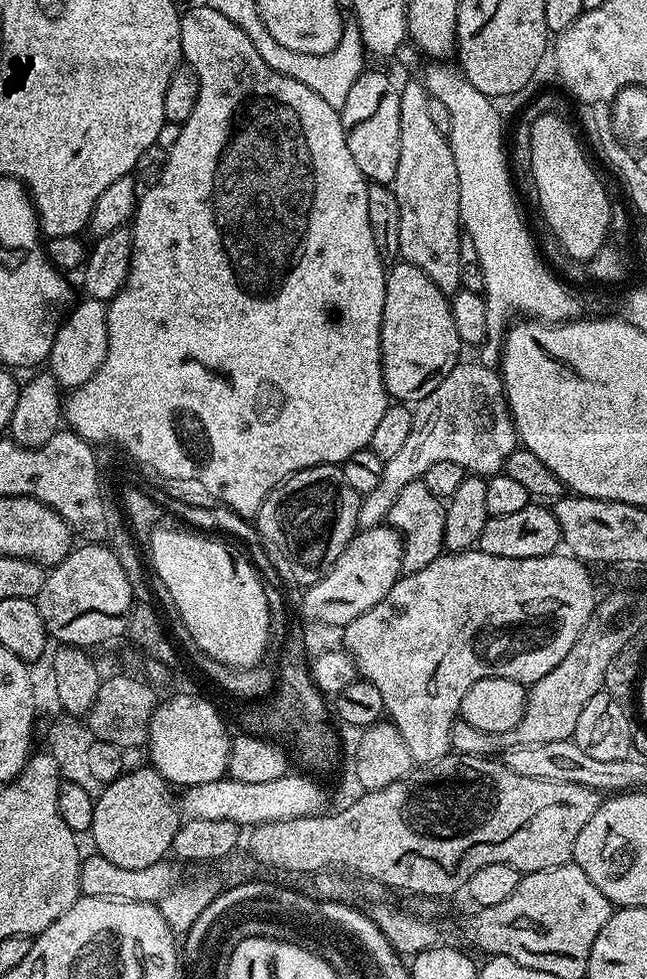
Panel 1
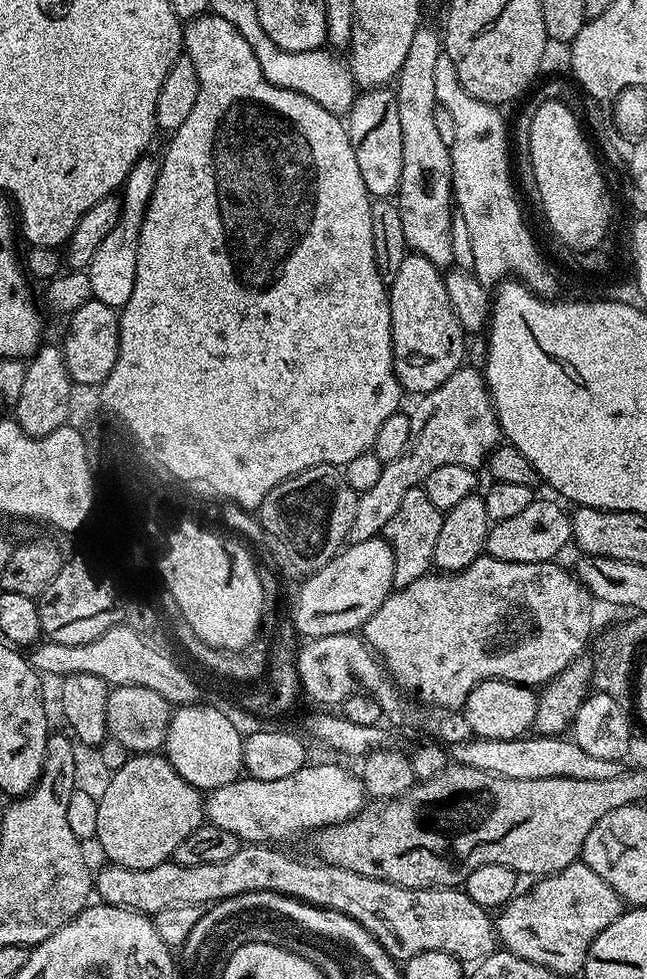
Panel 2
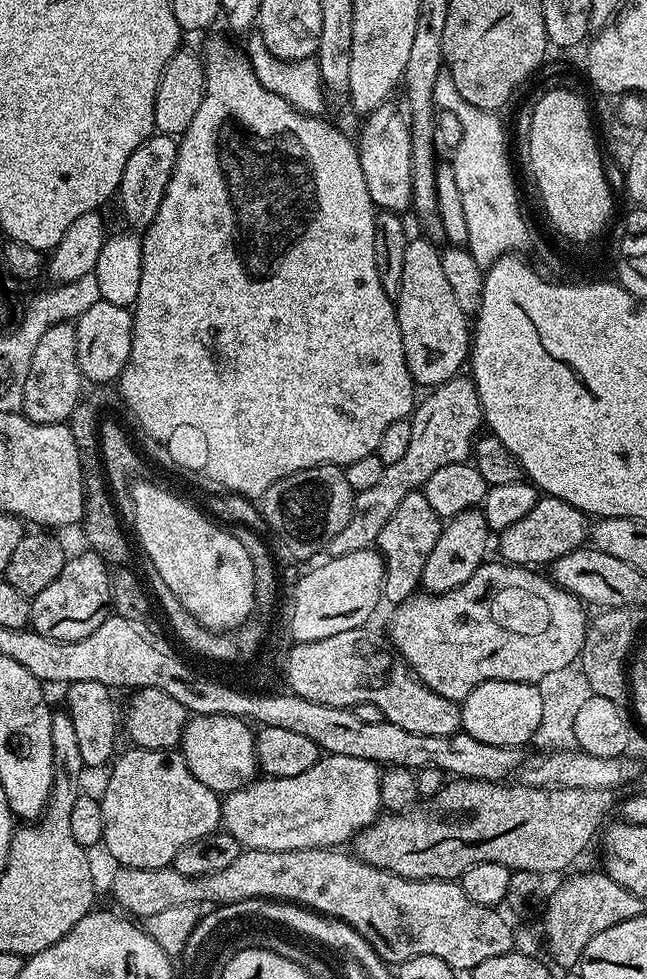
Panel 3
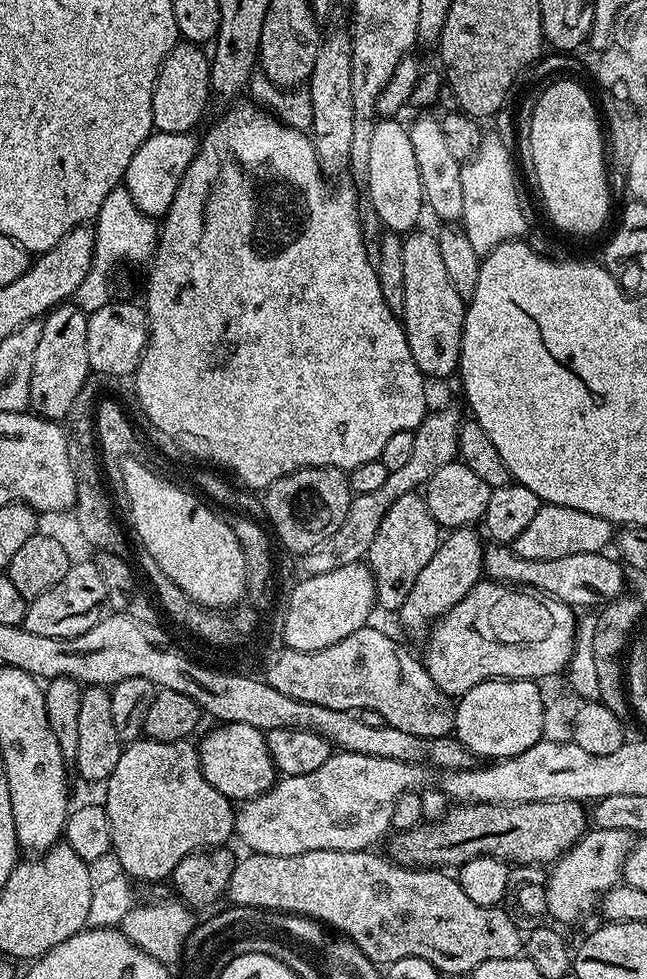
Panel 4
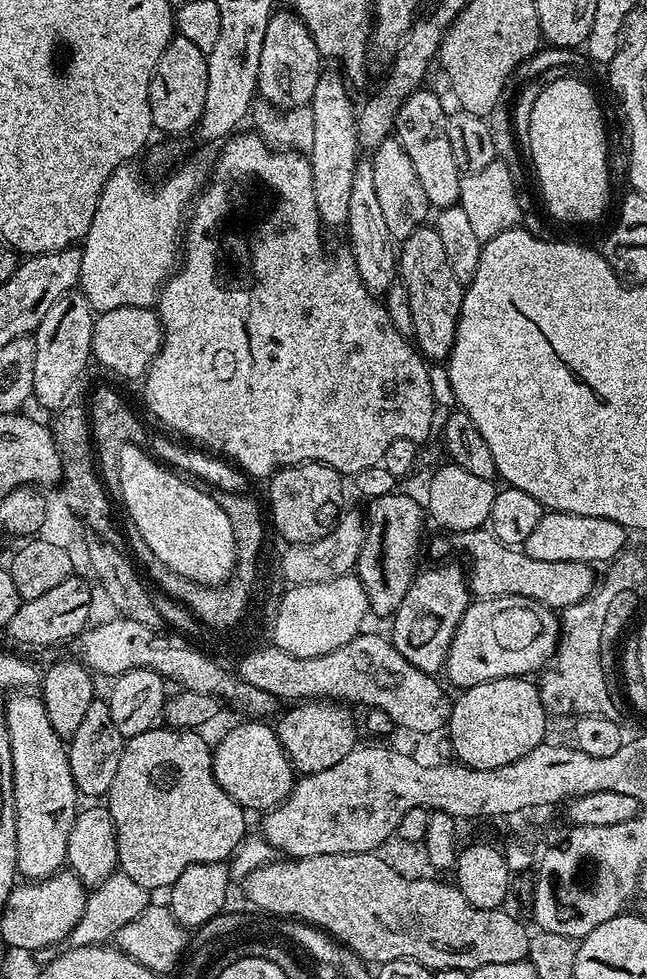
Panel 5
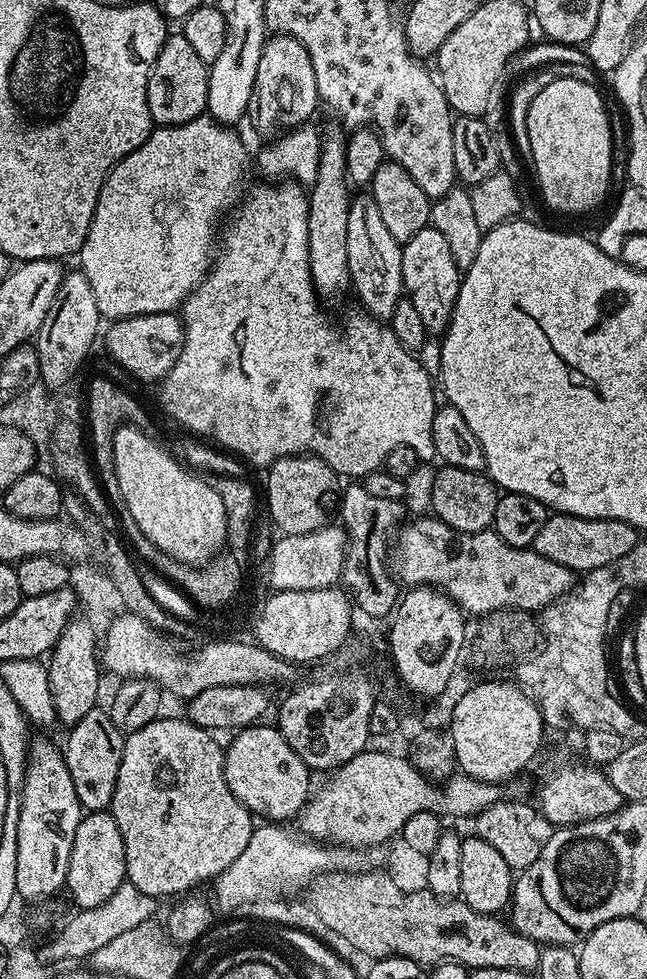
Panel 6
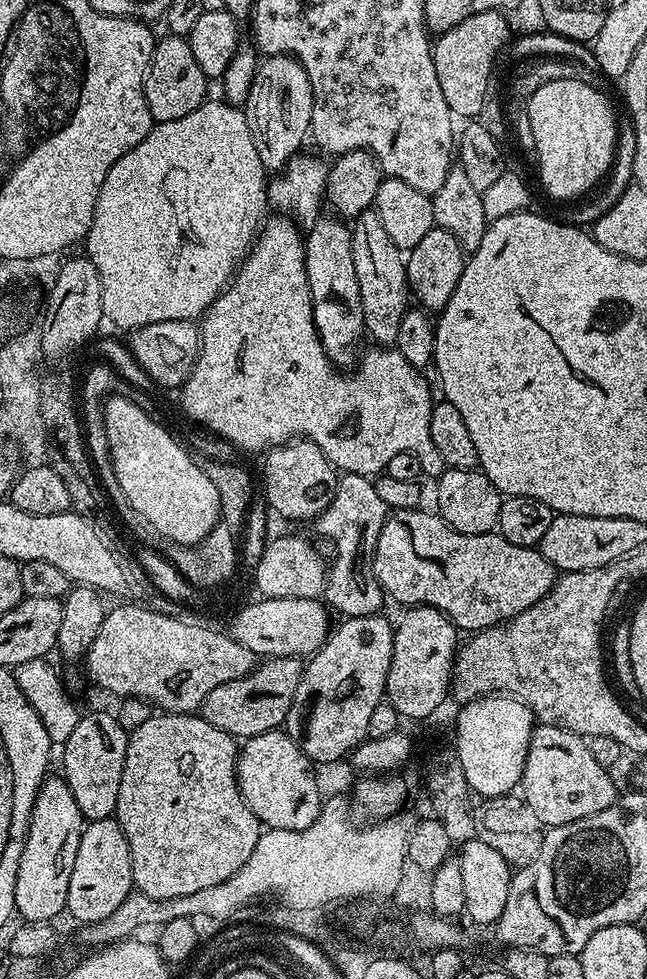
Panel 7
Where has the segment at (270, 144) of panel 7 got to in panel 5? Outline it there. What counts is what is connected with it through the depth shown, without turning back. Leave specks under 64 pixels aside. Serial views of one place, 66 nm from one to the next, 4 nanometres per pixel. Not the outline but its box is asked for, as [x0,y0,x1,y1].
[256,10,321,110]

